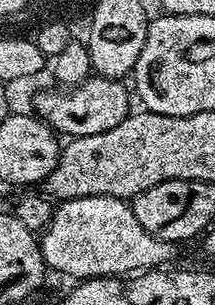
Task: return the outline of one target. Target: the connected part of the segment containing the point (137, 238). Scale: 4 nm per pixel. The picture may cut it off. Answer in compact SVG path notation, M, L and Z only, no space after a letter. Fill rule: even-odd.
M82 196L81 198L75 198L74 200L66 200L60 202L52 211L52 219L50 224L44 227L42 233L38 238L40 244L40 251L44 257L44 265L49 271L61 270L64 274L69 274L70 277L76 278L72 280L83 280L86 278L110 278L113 276L132 276L137 272L143 272L146 270L155 270L157 268L167 267L176 258L176 250L178 250L177 243L167 242L161 238L156 237L155 234L146 232L146 228L142 228L142 224L138 224L138 216L134 216L131 205L123 198L115 198L114 196Z

